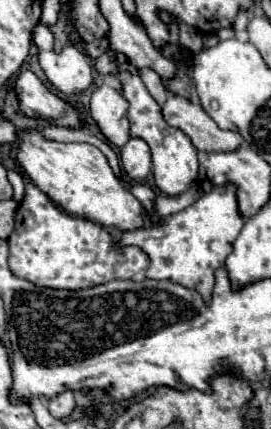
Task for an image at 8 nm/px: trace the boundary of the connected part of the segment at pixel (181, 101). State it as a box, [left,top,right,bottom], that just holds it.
[163,96,245,152]

